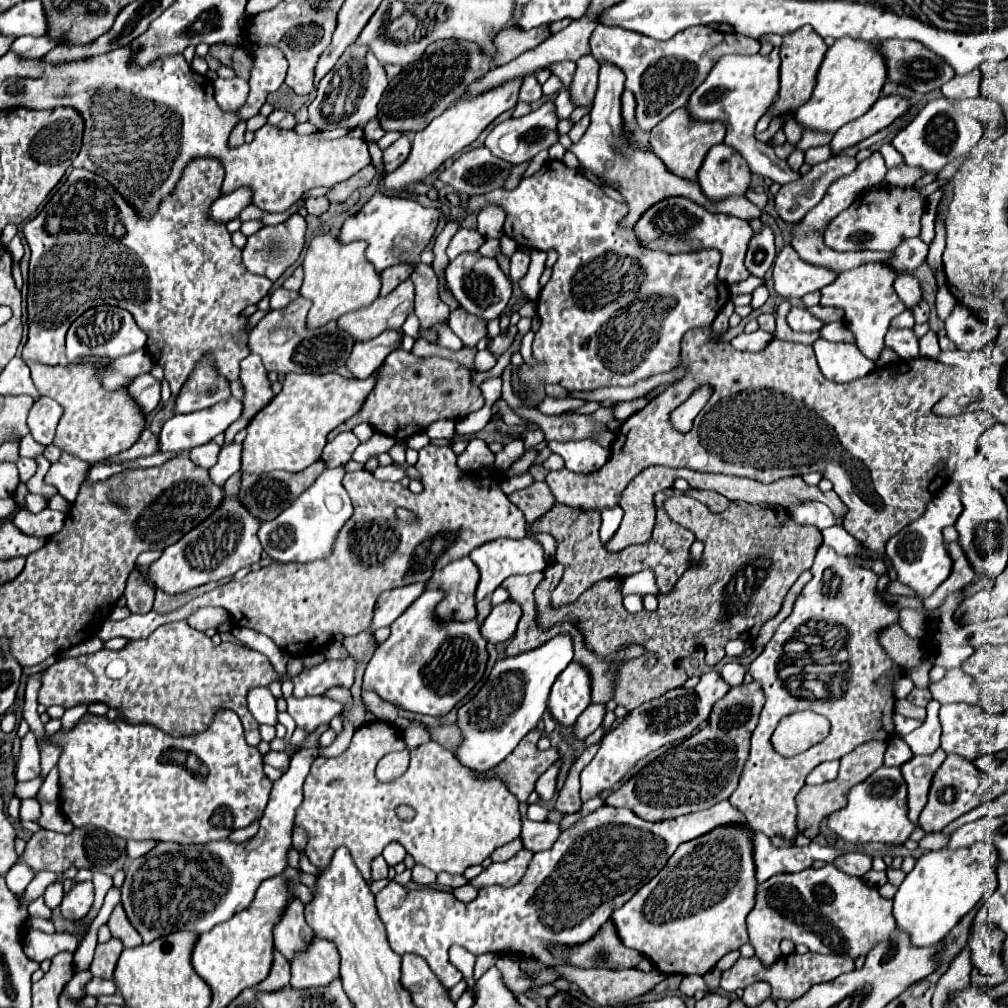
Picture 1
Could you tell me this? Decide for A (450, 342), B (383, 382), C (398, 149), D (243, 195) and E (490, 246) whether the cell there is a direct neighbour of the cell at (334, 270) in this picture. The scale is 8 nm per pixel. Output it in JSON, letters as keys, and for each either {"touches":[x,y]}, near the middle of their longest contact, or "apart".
{"A":"apart","B":"apart","C":"apart","D":"apart","E":"apart"}

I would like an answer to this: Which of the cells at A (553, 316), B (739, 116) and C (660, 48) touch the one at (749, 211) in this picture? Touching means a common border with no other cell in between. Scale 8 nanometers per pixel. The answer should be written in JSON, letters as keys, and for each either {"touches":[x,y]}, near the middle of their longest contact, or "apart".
{"A":{"touches":[626,216]},"B":"apart","C":{"touches":[618,68]}}

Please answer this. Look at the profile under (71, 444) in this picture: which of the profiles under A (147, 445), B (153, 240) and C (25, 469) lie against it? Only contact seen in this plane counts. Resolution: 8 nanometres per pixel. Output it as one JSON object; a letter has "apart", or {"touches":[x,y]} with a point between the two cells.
{"A":{"touches":[128,447]},"B":{"touches":[46,364]},"C":"apart"}

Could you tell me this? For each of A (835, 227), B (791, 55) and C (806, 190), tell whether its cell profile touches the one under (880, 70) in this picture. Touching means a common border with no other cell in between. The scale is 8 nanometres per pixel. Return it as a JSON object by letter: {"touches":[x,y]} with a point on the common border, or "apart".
{"A":"apart","B":{"touches":[815,83]},"C":"apart"}

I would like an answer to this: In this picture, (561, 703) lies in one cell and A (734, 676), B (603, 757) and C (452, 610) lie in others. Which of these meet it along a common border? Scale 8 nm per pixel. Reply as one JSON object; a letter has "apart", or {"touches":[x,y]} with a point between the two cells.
{"A":"apart","B":"apart","C":"apart"}

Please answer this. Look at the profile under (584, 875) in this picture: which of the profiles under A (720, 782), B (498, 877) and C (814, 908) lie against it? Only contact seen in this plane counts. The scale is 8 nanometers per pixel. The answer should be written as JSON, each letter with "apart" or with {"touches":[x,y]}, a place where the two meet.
{"A":{"touches":[662,820]},"B":{"touches":[513,884]},"C":{"touches":[785,872]}}

